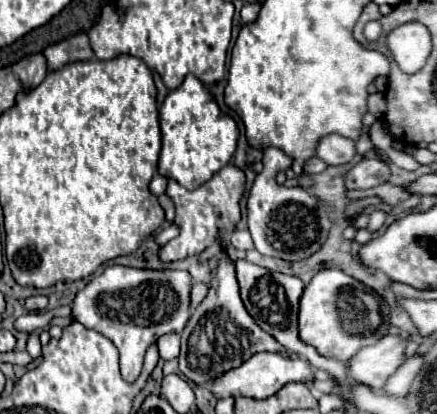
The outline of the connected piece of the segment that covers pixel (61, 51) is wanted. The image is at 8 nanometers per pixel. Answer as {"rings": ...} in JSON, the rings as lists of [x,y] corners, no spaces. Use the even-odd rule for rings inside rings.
{"rings":[[[76,34],[72,38],[66,38],[58,44],[48,46],[44,50],[44,56],[48,62],[48,70],[58,70],[58,68],[78,62],[78,60],[90,60],[90,58],[94,58],[94,52],[88,44],[88,36]]]}

